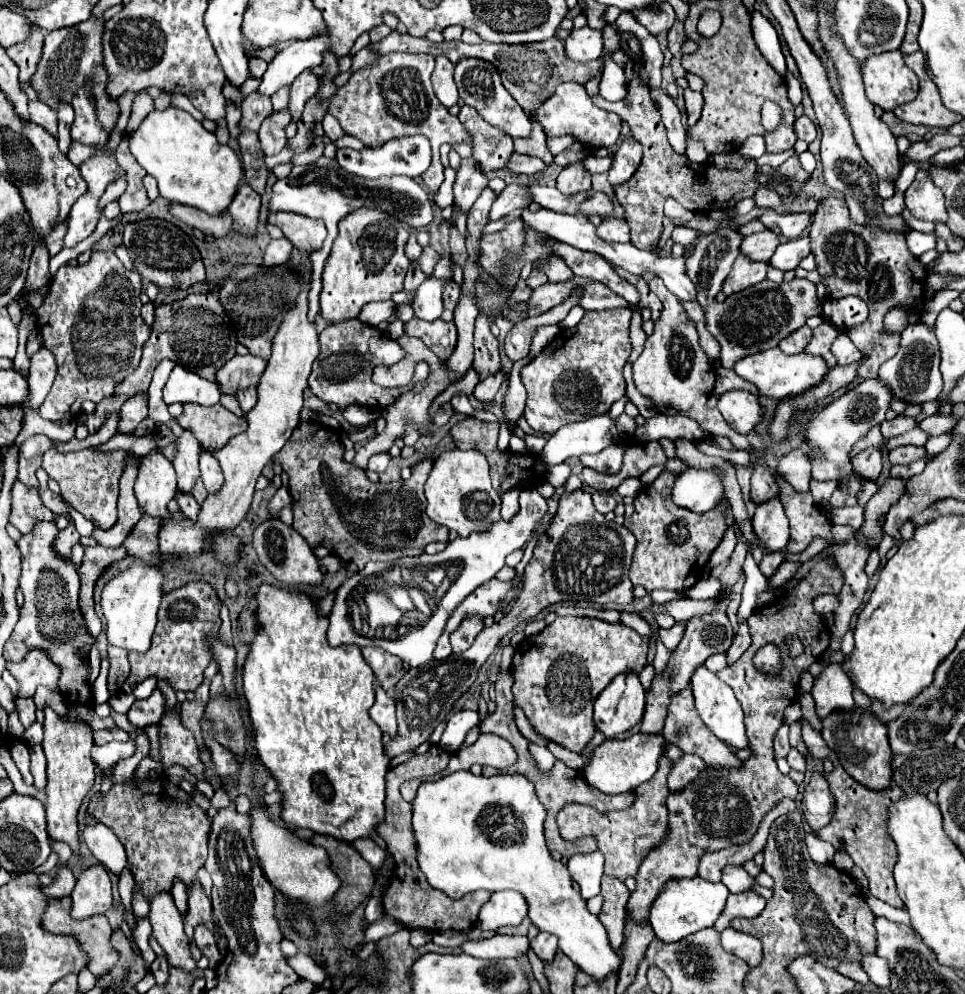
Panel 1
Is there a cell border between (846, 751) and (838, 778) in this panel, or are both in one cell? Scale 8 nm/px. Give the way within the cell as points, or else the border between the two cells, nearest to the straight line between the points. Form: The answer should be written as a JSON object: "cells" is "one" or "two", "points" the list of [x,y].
{"cells":"two","points":[[821,732],[829,749],[836,754],[845,771],[855,781],[873,791],[884,791],[894,784]]}

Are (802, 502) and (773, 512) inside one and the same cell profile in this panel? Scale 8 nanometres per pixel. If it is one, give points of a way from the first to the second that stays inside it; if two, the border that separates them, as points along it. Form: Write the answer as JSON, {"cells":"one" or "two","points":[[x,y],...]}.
{"cells":"two","points":[[779,497],[790,525],[790,539],[786,547]]}

